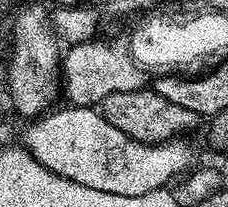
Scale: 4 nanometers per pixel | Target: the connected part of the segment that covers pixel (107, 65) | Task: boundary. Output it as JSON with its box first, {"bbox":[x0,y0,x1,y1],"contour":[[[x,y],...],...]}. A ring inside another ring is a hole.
{"bbox":[62,41,150,108],"contour":[[[100,41],[80,42],[76,46],[68,46],[63,55],[62,94],[63,97],[69,98],[72,106],[96,108],[106,100],[106,96],[114,96],[114,92],[134,92],[149,85],[150,75],[138,68],[127,41]]]}

